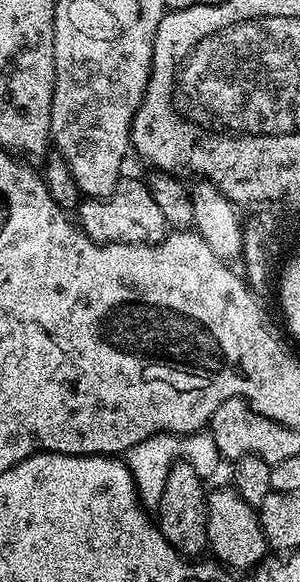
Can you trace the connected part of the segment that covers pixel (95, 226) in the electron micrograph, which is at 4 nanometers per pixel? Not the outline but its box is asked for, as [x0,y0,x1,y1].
[78,177,170,244]

